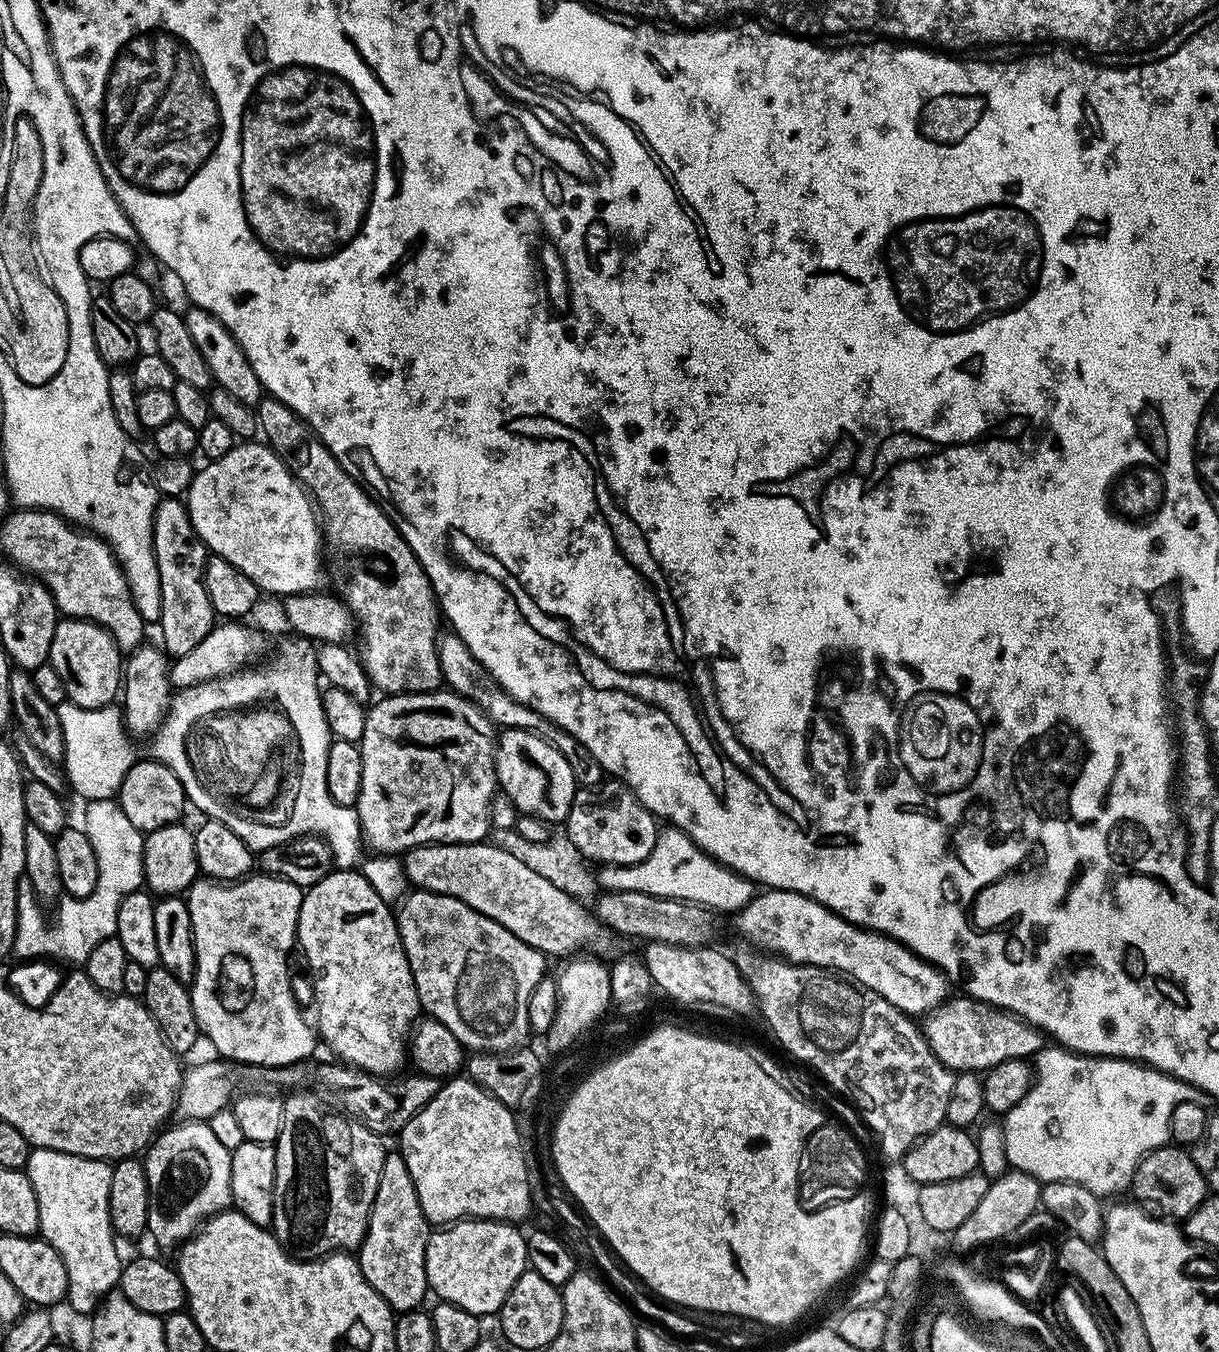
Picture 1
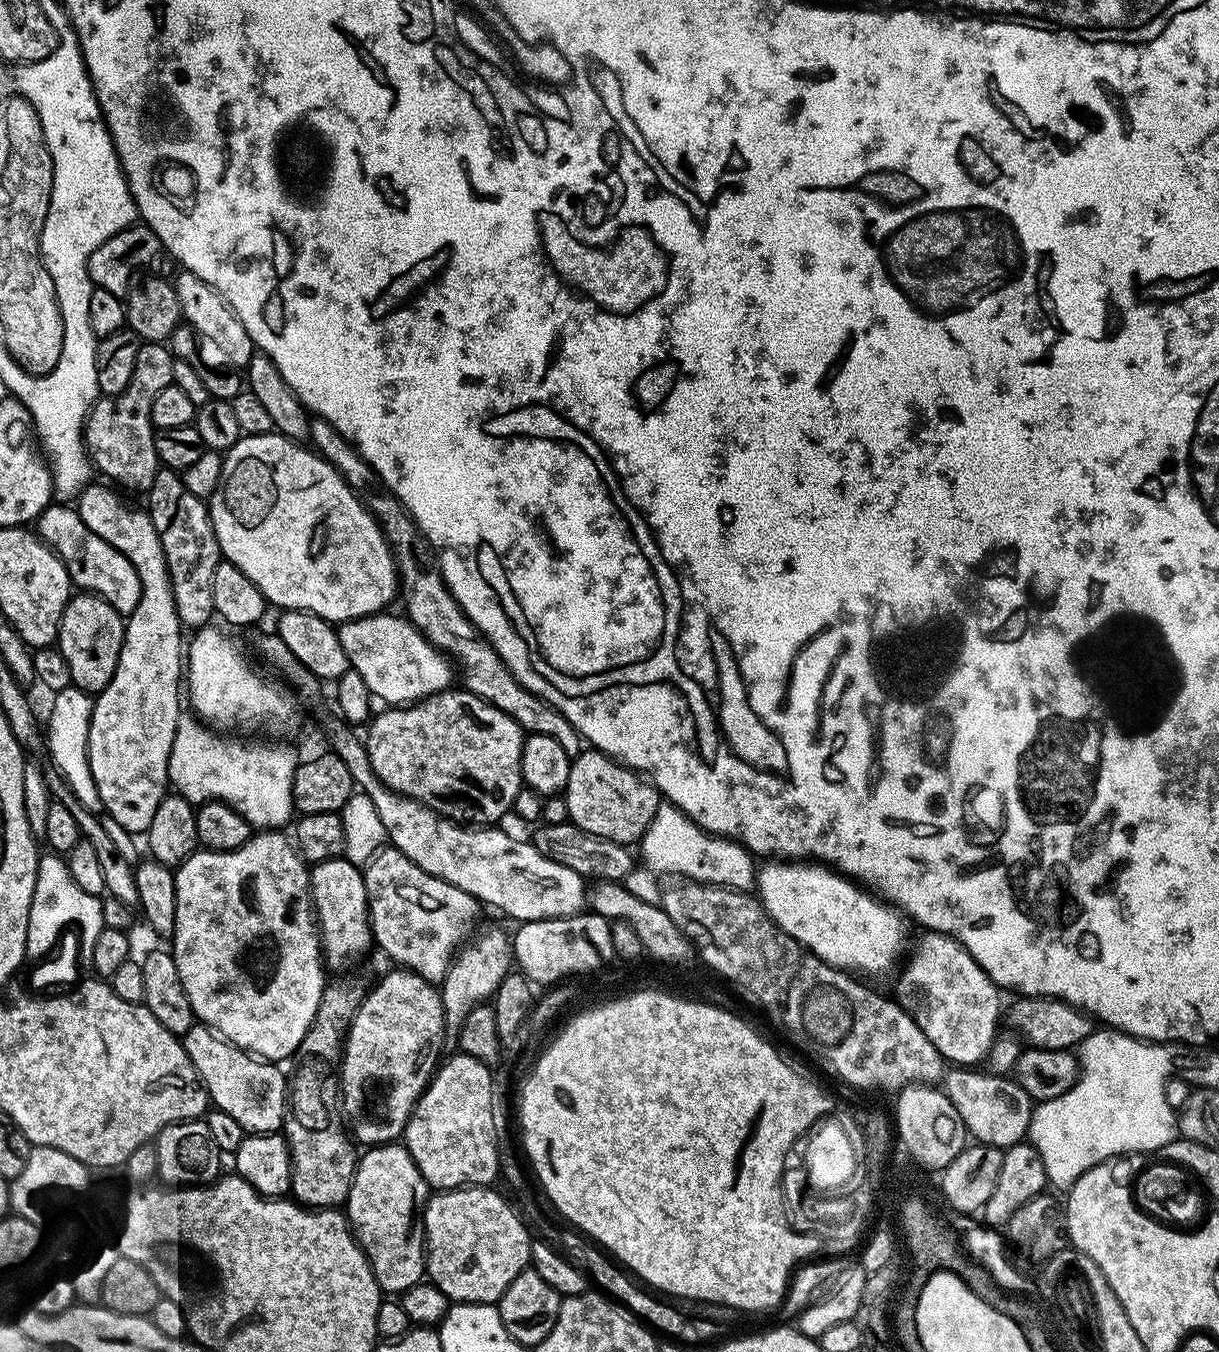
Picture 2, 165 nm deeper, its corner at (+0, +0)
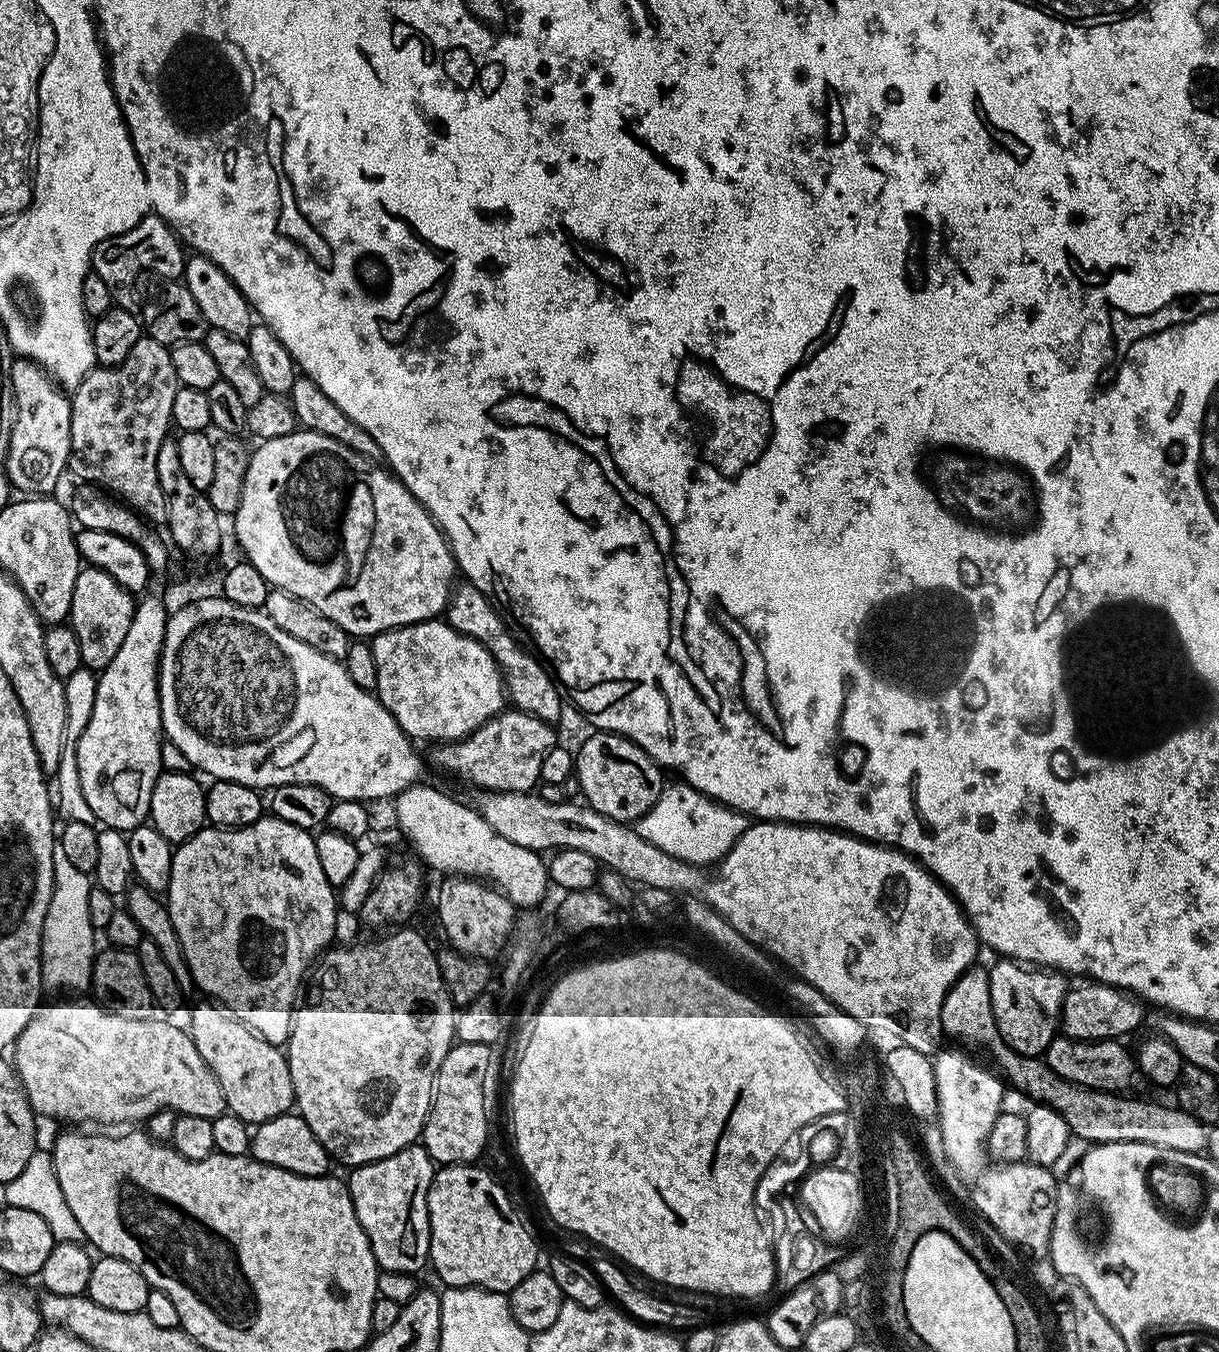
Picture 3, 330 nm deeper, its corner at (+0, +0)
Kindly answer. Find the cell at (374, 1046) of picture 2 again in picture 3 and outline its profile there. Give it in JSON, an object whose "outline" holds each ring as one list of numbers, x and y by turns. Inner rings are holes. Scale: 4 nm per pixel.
{"outline":[[401,926,389,931,381,940,372,940,369,944,352,944,349,948,332,946,319,957,318,963,311,969,312,985,308,988,308,997,293,1011,292,1029,288,1035,286,1055,290,1066,290,1078,294,1086,294,1104,298,1115,314,1130,314,1134,322,1142,329,1157,341,1160,347,1166,359,1166,378,1162,382,1158,390,1158,390,1154,398,1154,398,1150,409,1148,424,1135,424,1123,428,1121,428,1112,432,1108,432,1093,436,1087,436,1075,442,1066,442,1058,454,1047,456,1040,457,1005,452,1003,450,994,442,982,442,974,438,970,436,952,428,945,428,940,412,926]]}

